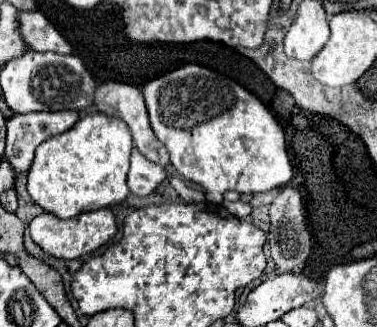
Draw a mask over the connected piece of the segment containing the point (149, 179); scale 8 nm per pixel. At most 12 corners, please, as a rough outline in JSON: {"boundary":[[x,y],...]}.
{"boundary":[[132,149],[128,187],[146,197],[168,179],[164,167]]}

